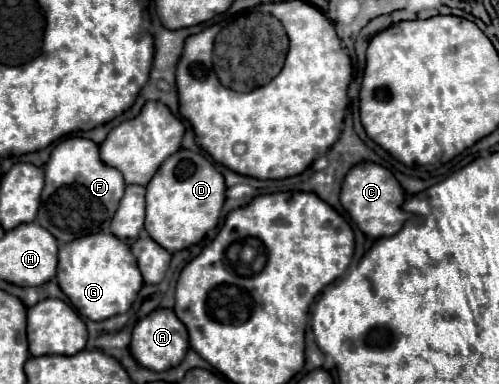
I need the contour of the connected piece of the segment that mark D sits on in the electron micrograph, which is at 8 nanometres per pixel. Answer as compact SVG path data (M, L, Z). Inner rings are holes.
M180 149L170 155L146 187L146 231L168 253L196 245L220 221L224 205L224 177L200 153Z

